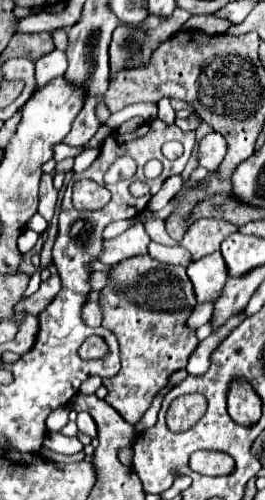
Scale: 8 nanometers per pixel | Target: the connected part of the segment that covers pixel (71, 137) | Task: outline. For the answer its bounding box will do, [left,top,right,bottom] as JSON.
[63,95,101,147]

